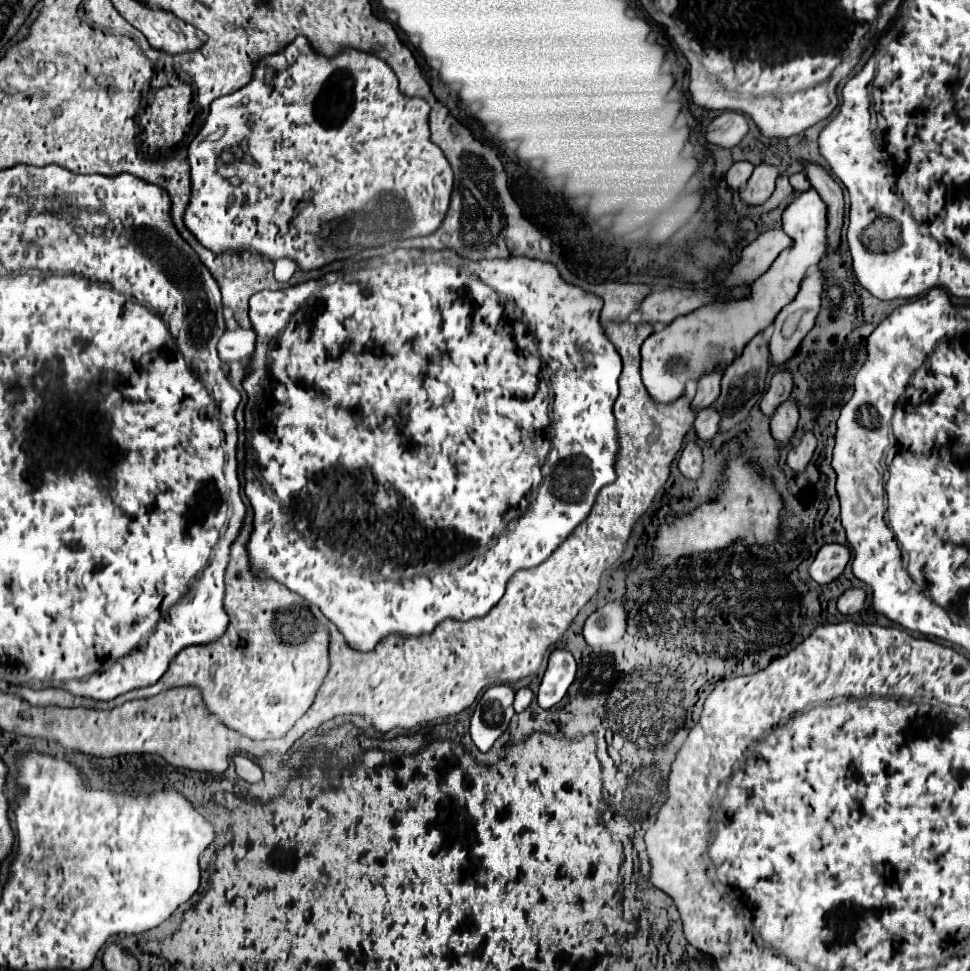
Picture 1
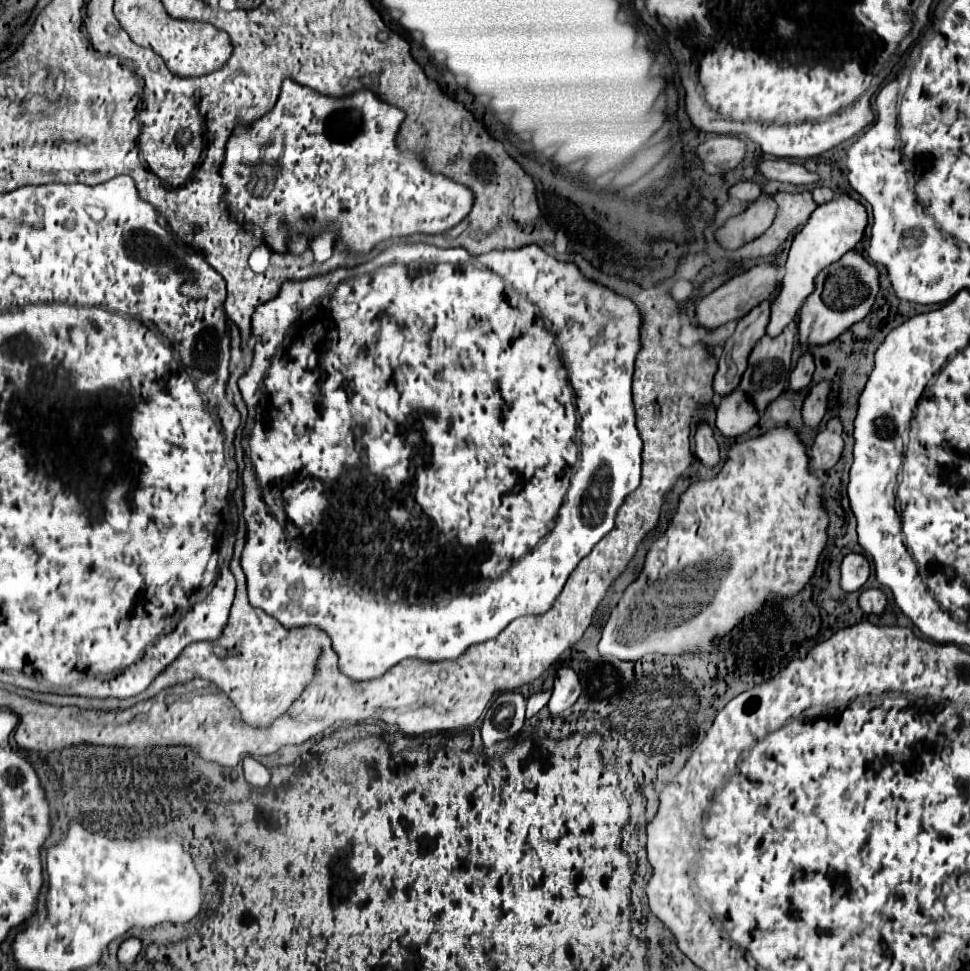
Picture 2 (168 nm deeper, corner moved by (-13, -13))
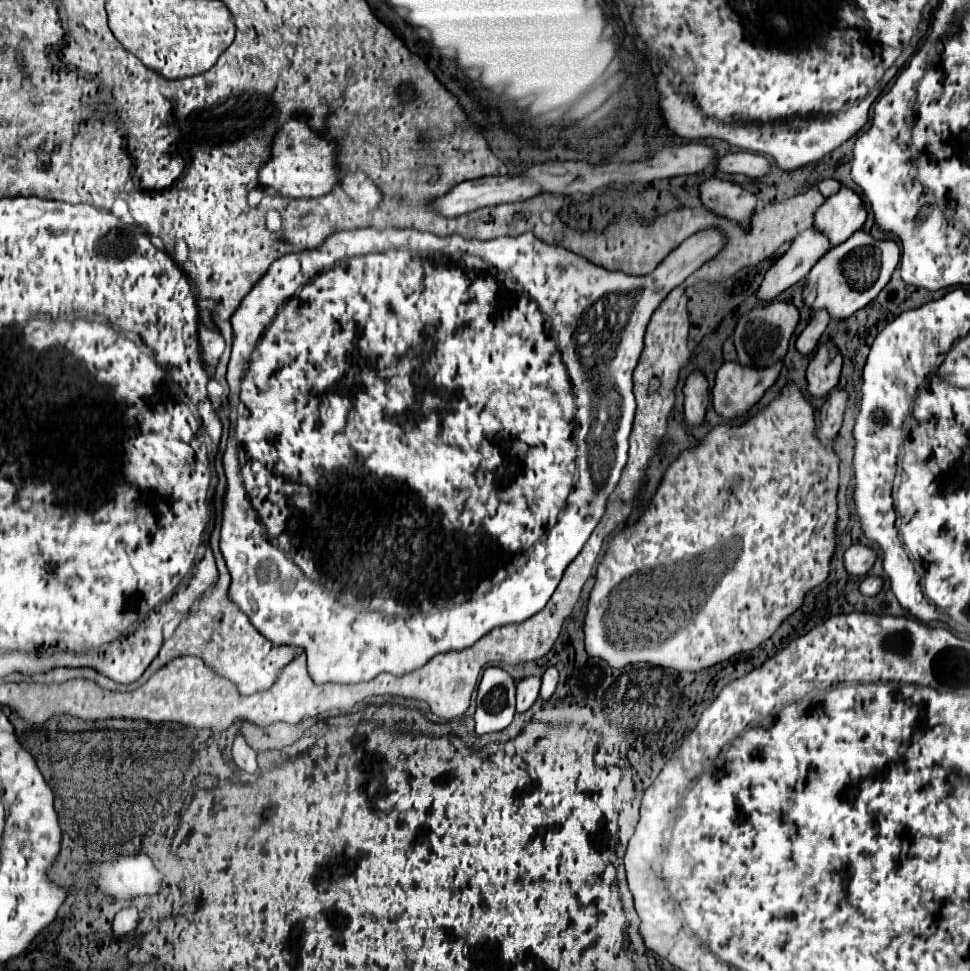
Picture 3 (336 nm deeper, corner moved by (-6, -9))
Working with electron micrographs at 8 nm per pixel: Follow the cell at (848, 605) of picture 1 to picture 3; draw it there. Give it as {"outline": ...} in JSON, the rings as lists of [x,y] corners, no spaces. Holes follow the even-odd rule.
{"outline":[[[868,575],[862,583],[860,583],[860,591],[862,591],[862,595],[868,595],[868,597],[872,597],[872,595],[876,595],[880,589],[882,589],[882,577],[876,577],[876,575]]]}

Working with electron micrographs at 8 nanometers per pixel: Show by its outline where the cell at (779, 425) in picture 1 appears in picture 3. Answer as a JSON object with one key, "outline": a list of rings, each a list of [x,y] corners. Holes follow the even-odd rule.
{"outline":[[[830,341],[820,343],[806,373],[810,395],[826,397],[838,385],[840,371],[842,371],[840,349]]]}

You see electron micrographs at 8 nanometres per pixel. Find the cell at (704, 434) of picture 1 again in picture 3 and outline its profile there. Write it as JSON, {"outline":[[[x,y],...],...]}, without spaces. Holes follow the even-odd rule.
{"outline":[[[732,361],[724,363],[716,373],[716,385],[712,389],[716,413],[720,413],[726,419],[744,415],[776,381],[780,367],[782,361],[768,369],[752,369],[748,365]]]}

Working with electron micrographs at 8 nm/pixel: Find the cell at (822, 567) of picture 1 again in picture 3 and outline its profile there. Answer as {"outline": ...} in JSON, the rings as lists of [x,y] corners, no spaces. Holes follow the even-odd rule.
{"outline":[[[852,545],[844,553],[844,565],[850,575],[866,575],[876,563],[876,551],[866,545]]]}

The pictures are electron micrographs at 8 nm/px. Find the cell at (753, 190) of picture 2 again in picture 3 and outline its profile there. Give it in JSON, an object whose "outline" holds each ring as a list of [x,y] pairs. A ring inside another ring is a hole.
{"outline":[[[708,179],[700,185],[700,201],[708,211],[740,223],[746,231],[750,229],[752,213],[756,211],[756,197],[740,185],[722,179]]]}

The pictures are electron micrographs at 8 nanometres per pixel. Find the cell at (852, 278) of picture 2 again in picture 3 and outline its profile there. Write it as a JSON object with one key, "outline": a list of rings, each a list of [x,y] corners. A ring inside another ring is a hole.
{"outline":[[[864,229],[856,231],[844,243],[832,247],[808,273],[802,299],[810,309],[828,309],[834,319],[846,319],[866,307],[890,281],[900,259],[898,243],[892,239],[874,239]]]}

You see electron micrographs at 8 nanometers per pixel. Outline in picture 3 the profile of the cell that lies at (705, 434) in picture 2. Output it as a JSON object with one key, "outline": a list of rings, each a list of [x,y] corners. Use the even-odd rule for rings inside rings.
{"outline":[[[700,371],[690,373],[682,393],[684,393],[684,415],[686,415],[686,421],[690,425],[700,425],[702,419],[704,419],[704,413],[706,413],[706,405],[710,403],[706,377]]]}

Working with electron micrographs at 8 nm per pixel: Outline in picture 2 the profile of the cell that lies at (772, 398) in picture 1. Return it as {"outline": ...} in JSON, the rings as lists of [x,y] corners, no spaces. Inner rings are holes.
{"outline":[[[805,353],[805,355],[799,359],[797,367],[793,369],[793,373],[791,373],[791,377],[789,377],[789,389],[791,389],[793,393],[801,391],[803,387],[807,387],[807,385],[811,383],[811,375],[813,375],[813,359],[811,359],[809,353]]]}

